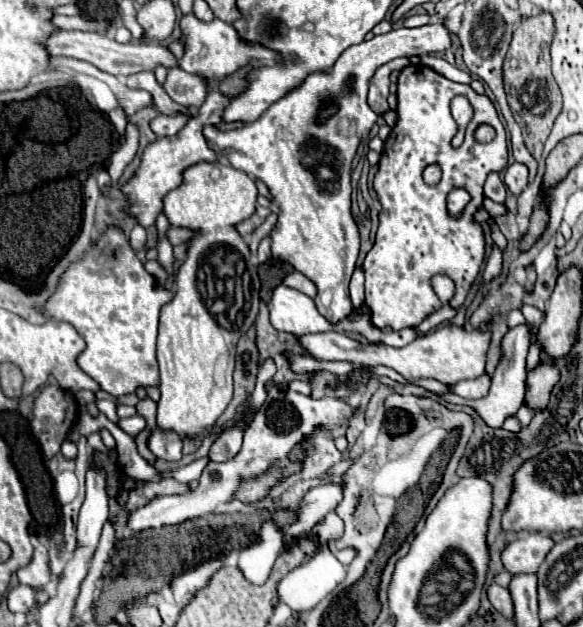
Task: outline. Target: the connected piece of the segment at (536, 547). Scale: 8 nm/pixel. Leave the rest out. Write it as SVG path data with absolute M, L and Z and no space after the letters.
M523 533L509 543L501 555L503 565L509 573L535 573L549 549L555 545L551 535L545 533Z

